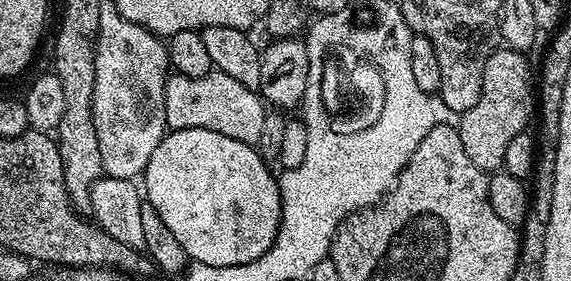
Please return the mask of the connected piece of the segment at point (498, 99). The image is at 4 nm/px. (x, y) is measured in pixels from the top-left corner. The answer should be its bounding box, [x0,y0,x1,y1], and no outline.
[456,47,535,175]

